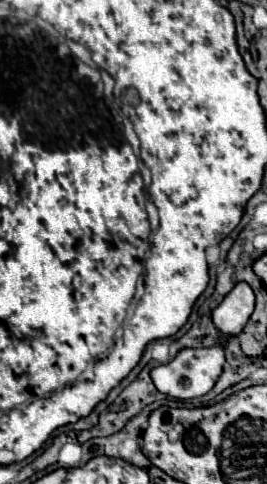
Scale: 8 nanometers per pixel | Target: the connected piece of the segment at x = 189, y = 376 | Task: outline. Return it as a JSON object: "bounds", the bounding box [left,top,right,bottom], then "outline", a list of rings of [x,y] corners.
{"bounds":[150,347,224,399],"outline":[[[222,347],[182,349],[170,363],[152,369],[150,377],[152,377],[152,381],[154,381],[154,385],[156,385],[156,389],[160,393],[176,397],[176,399],[192,399],[192,397],[206,395],[214,387],[216,379],[222,373],[222,365],[224,365],[224,351],[222,351]]]}

